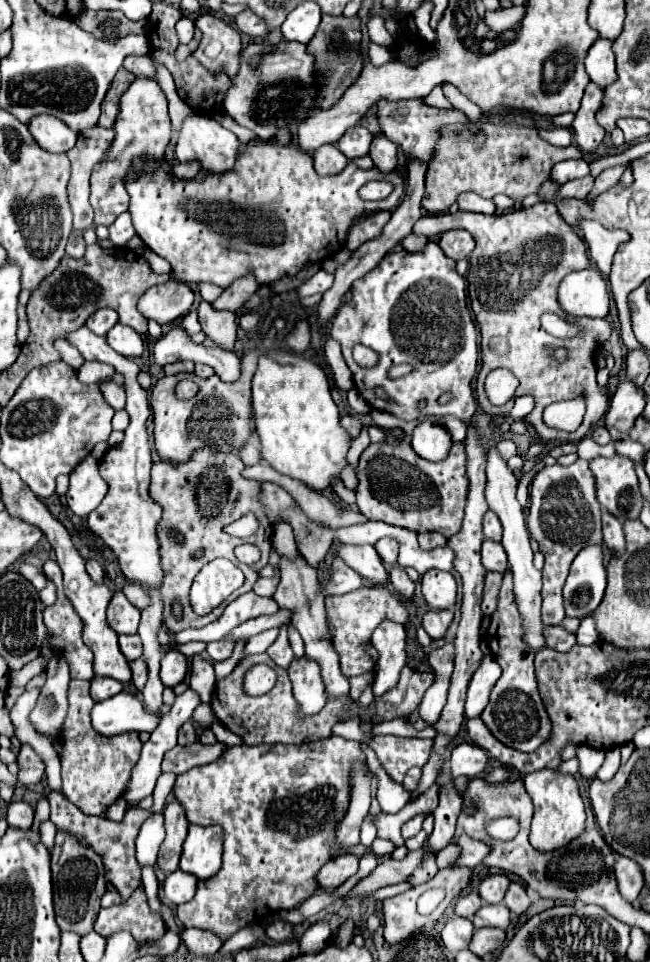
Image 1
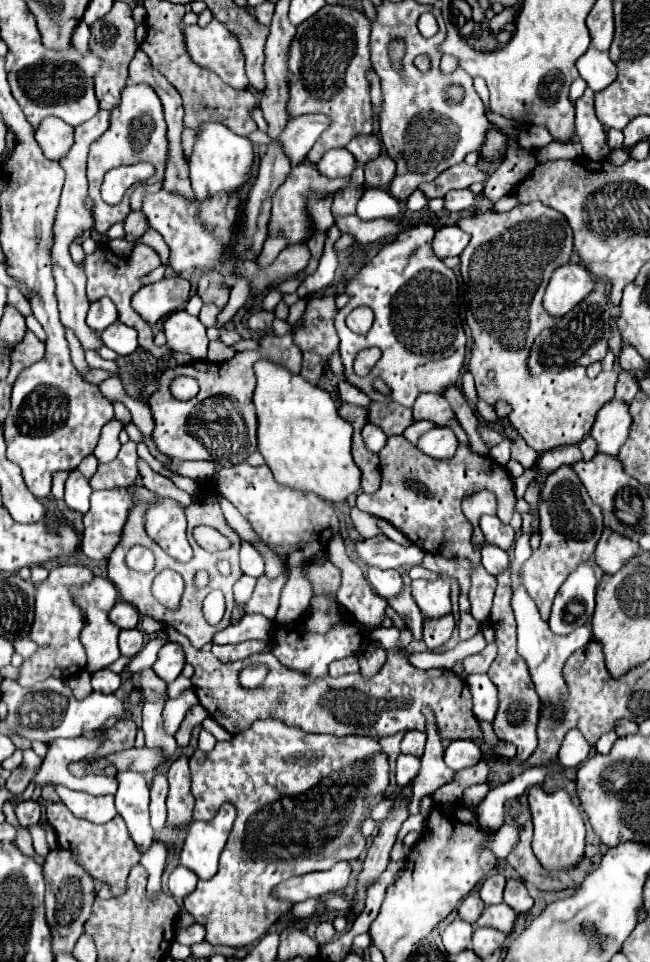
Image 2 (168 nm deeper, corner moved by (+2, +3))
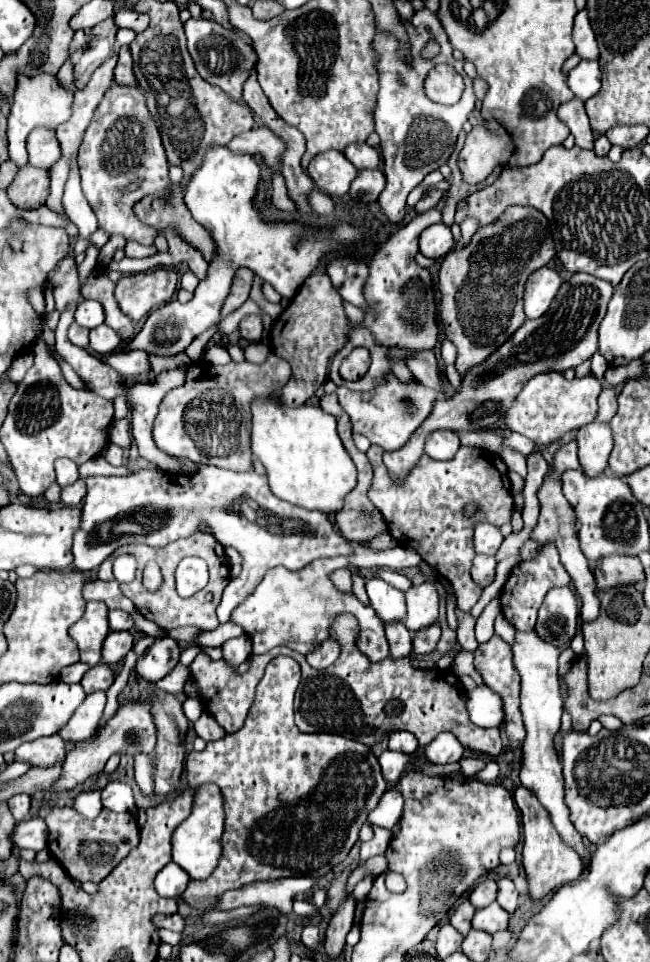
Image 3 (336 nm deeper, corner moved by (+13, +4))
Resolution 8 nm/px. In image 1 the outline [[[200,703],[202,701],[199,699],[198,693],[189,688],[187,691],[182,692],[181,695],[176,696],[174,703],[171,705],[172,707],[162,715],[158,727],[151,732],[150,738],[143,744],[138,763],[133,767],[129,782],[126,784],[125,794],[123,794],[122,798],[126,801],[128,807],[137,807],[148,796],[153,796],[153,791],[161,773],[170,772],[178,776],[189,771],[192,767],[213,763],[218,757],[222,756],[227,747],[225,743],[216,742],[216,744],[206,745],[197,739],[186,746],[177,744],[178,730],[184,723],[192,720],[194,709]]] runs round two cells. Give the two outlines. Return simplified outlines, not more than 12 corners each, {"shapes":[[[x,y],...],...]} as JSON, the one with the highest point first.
{"shapes":[[[176,696],[143,744],[122,798],[128,807],[153,796],[166,751],[202,701]],[[199,739],[166,751],[164,773],[178,776],[213,763],[226,747]]]}

